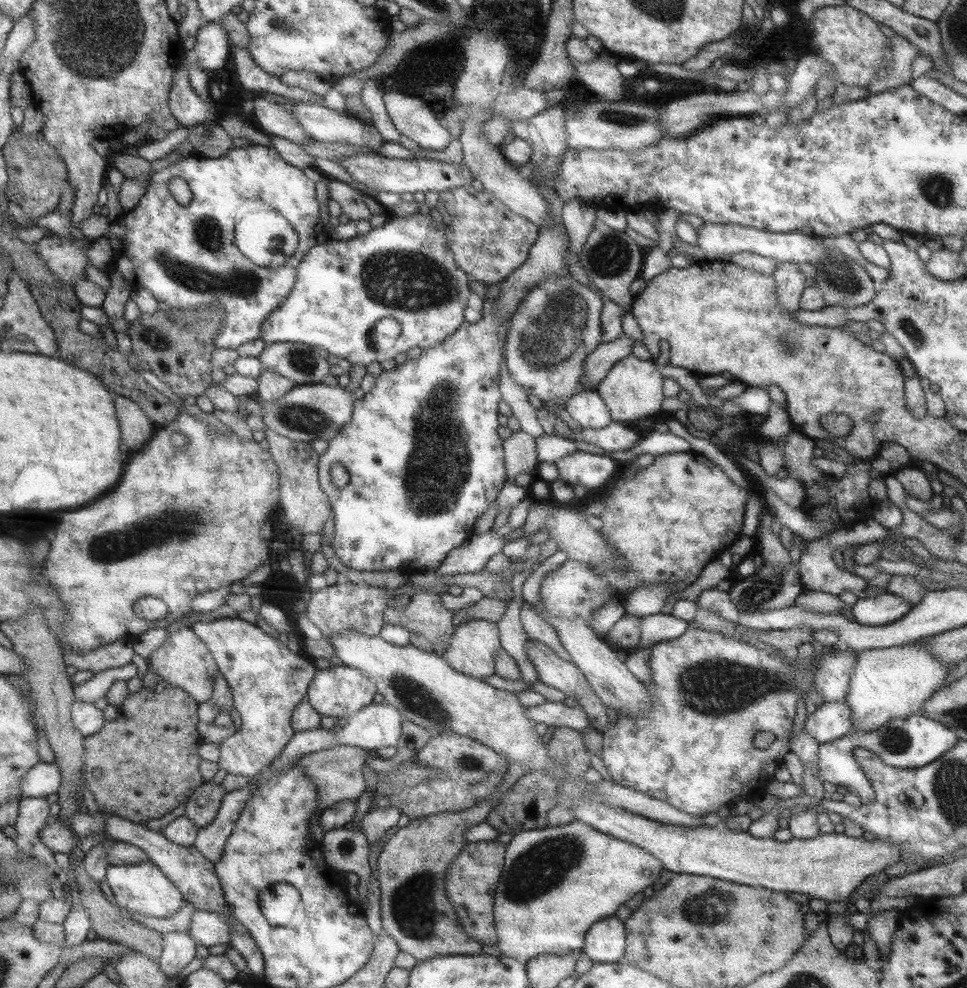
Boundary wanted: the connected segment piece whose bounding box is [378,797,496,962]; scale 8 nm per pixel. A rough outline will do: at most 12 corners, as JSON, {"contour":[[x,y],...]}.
{"contour":[[495,797],[410,820],[378,858],[382,932],[419,962],[480,955],[446,873]]}

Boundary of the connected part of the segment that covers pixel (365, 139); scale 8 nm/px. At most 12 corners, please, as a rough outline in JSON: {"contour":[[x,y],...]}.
{"contour":[[318,103],[286,104],[311,139],[378,153],[370,122]]}

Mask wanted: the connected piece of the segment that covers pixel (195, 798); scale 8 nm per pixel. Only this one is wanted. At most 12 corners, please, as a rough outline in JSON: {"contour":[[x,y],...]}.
{"contour":[[202,783],[186,803],[198,830],[216,819],[227,790]]}

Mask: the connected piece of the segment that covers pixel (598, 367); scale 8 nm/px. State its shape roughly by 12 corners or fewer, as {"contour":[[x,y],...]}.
{"contour":[[627,336],[600,343],[584,362],[582,385],[597,389],[632,355]]}

